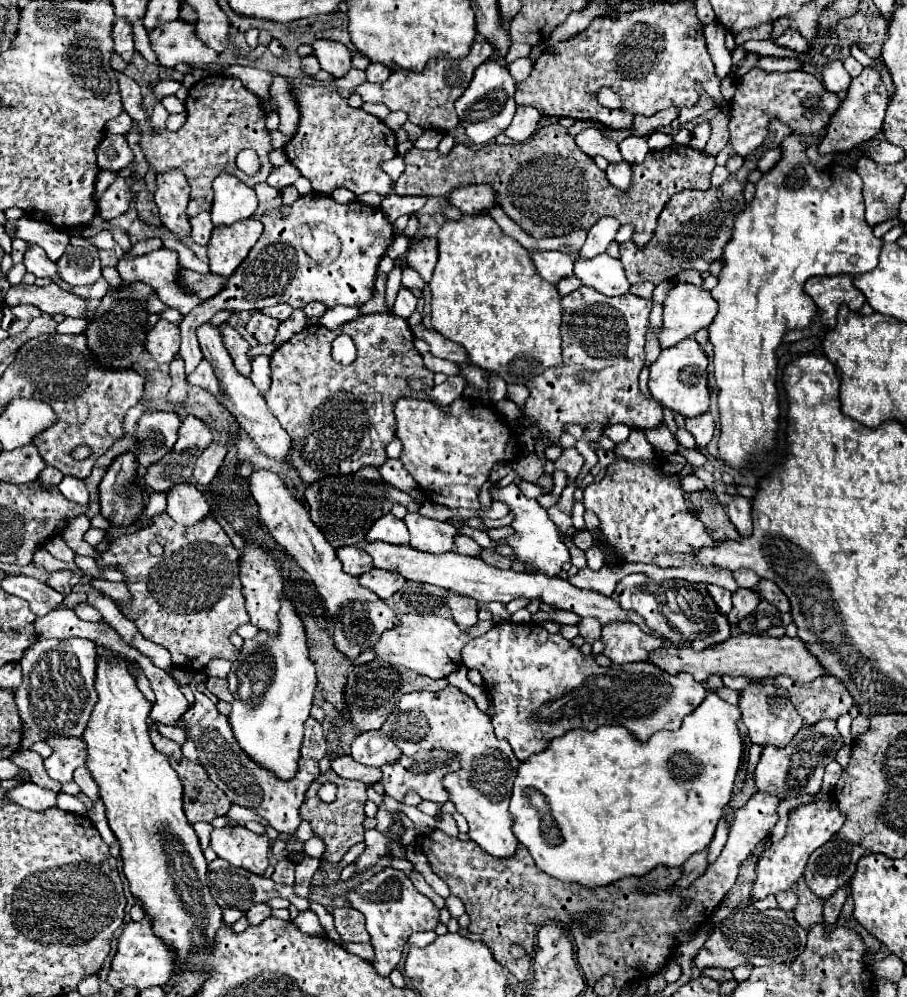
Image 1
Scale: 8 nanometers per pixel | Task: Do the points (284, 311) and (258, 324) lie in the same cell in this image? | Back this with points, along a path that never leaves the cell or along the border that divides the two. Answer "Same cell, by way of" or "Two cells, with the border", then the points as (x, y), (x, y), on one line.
Two cells, with the border (260, 311), (262, 314), (271, 316), (272, 318), (276, 317), (281, 322)

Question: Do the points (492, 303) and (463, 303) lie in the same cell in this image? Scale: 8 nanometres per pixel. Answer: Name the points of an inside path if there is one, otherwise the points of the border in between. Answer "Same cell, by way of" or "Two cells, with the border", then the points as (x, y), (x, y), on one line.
Same cell, by way of (477, 298)

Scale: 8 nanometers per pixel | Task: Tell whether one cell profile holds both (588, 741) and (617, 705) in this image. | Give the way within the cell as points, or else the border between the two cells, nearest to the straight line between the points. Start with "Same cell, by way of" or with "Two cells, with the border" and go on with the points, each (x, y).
Two cells, with the border (549, 746), (554, 738), (564, 736), (570, 730), (584, 729), (593, 732), (600, 726), (605, 725), (623, 726), (640, 741)

